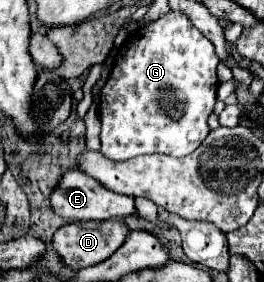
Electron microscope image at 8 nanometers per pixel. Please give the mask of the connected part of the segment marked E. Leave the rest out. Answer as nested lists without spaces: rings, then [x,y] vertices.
[[[68,170],[62,174],[60,182],[50,194],[50,206],[52,210],[66,218],[66,220],[108,220],[108,218],[126,218],[134,214],[134,200],[124,194],[116,194],[112,190],[106,190],[102,184],[98,184],[94,178],[80,170]]]

